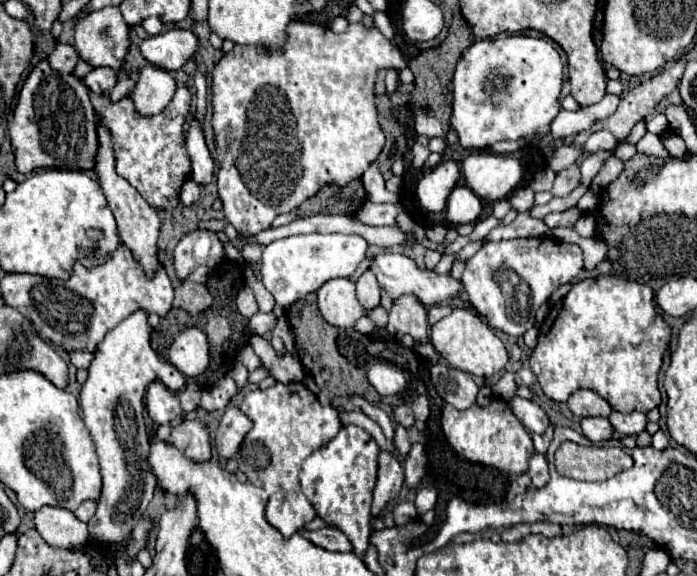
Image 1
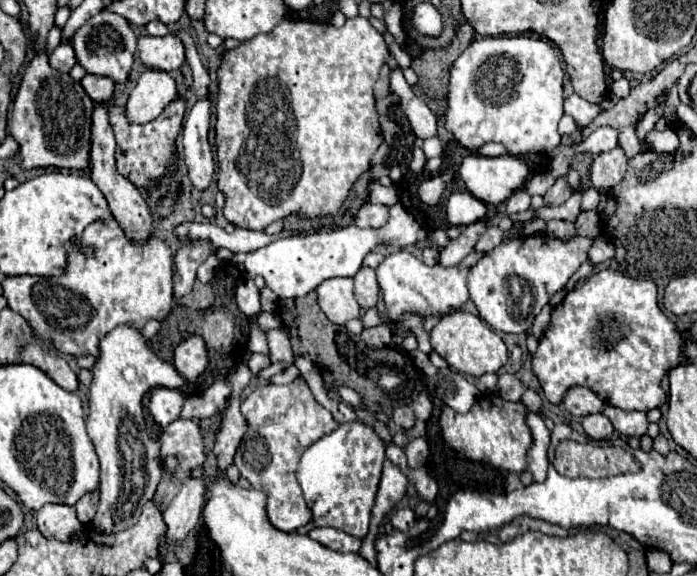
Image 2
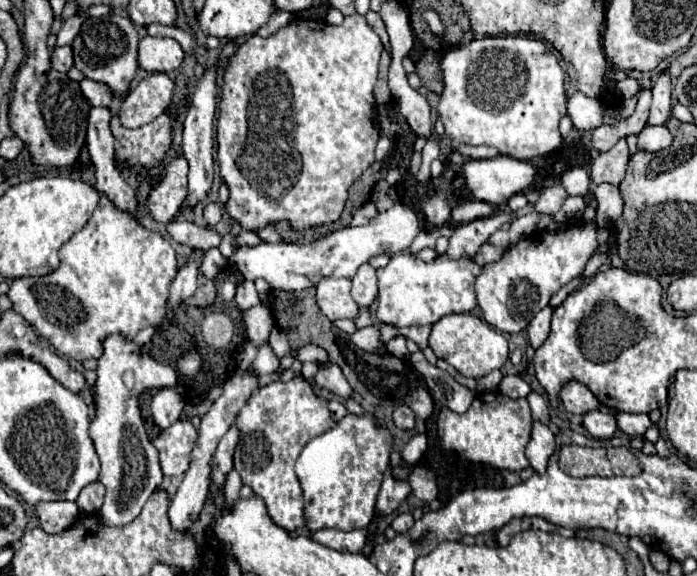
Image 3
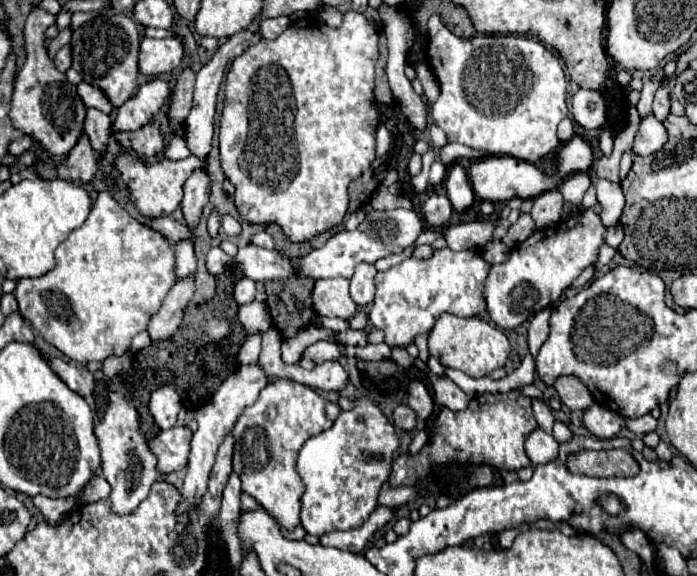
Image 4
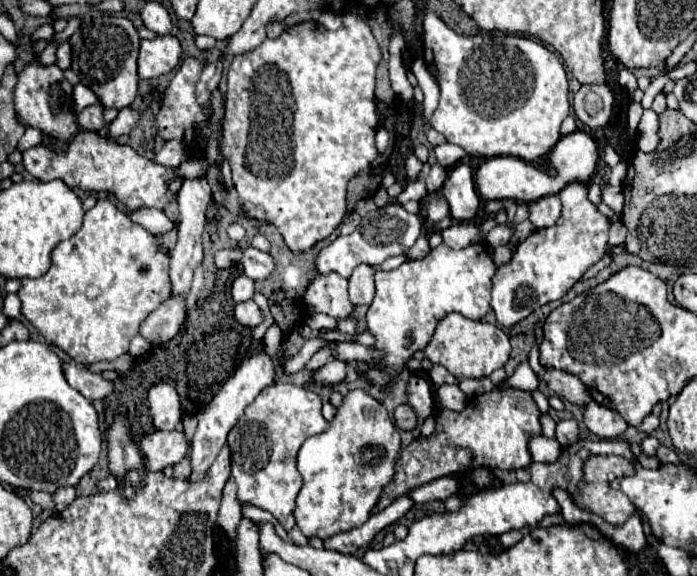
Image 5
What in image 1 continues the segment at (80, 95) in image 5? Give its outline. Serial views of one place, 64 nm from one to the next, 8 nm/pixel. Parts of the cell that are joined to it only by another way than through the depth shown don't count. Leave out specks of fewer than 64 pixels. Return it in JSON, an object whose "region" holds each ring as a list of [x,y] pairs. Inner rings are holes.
{"region":[[[94,68],[86,78],[84,78],[84,84],[98,92],[98,94],[110,94],[110,90],[114,88],[118,76],[116,76],[116,70],[112,68]]]}

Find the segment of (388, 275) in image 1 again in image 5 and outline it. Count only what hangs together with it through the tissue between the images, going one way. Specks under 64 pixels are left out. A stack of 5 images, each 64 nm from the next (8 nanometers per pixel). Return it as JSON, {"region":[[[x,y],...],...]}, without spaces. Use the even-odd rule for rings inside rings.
{"region":[[[440,244],[422,260],[406,260],[390,272],[376,272],[376,294],[368,308],[366,322],[368,330],[376,336],[376,348],[386,352],[380,362],[384,366],[382,372],[396,376],[416,350],[426,348],[438,320],[448,312],[460,312],[470,320],[484,318],[490,312],[490,278],[494,270],[496,264],[486,244],[472,244],[462,250]]]}

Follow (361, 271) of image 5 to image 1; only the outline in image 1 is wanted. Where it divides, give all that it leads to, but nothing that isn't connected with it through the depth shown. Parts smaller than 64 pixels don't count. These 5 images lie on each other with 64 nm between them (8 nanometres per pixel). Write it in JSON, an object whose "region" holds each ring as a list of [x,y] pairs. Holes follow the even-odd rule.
{"region":[[[366,270],[360,276],[360,280],[356,282],[356,292],[358,292],[358,302],[366,310],[372,310],[372,308],[380,306],[380,292],[382,292],[382,288],[380,288],[376,276],[370,270]]]}

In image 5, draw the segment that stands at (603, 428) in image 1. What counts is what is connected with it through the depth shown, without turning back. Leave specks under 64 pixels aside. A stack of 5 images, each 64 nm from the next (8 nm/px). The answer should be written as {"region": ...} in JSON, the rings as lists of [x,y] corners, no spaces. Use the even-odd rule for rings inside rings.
{"region":[[[594,400],[586,406],[584,424],[592,434],[600,438],[618,438],[628,428],[628,424],[624,422],[624,418],[620,418],[620,414],[616,414],[606,406],[600,406]]]}

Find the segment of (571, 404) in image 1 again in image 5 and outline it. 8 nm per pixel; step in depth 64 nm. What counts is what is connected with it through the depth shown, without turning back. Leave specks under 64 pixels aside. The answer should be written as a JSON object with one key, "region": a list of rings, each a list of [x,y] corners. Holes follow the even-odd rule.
{"region":[[[532,346],[530,350],[530,366],[532,370],[542,378],[546,380],[548,388],[552,388],[560,398],[566,398],[570,404],[578,404],[578,406],[586,406],[592,398],[586,390],[586,386],[572,374],[566,374],[566,372],[560,372],[560,370],[544,370],[538,362],[538,346]]]}

